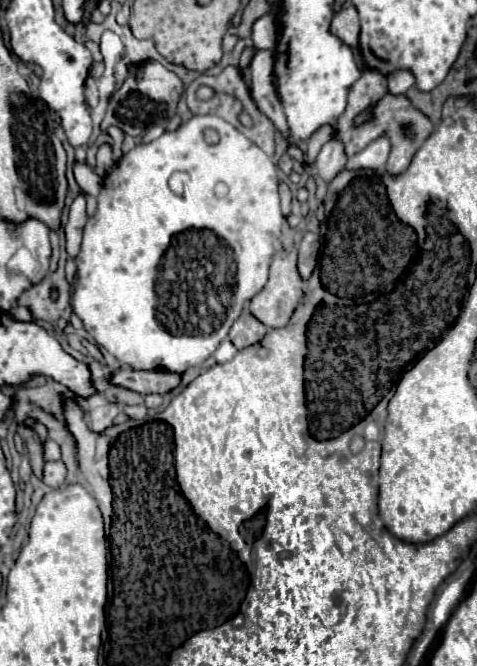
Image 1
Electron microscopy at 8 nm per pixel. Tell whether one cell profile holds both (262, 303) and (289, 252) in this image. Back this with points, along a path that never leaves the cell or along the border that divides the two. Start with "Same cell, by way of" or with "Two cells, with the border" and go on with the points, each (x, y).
Same cell, by way of (285, 283)

